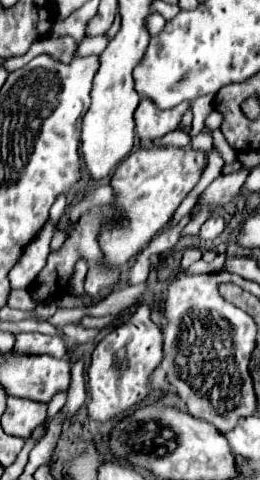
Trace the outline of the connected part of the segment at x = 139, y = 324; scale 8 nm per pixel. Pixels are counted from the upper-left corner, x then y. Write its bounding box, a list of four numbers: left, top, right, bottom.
[88,304,164,420]

